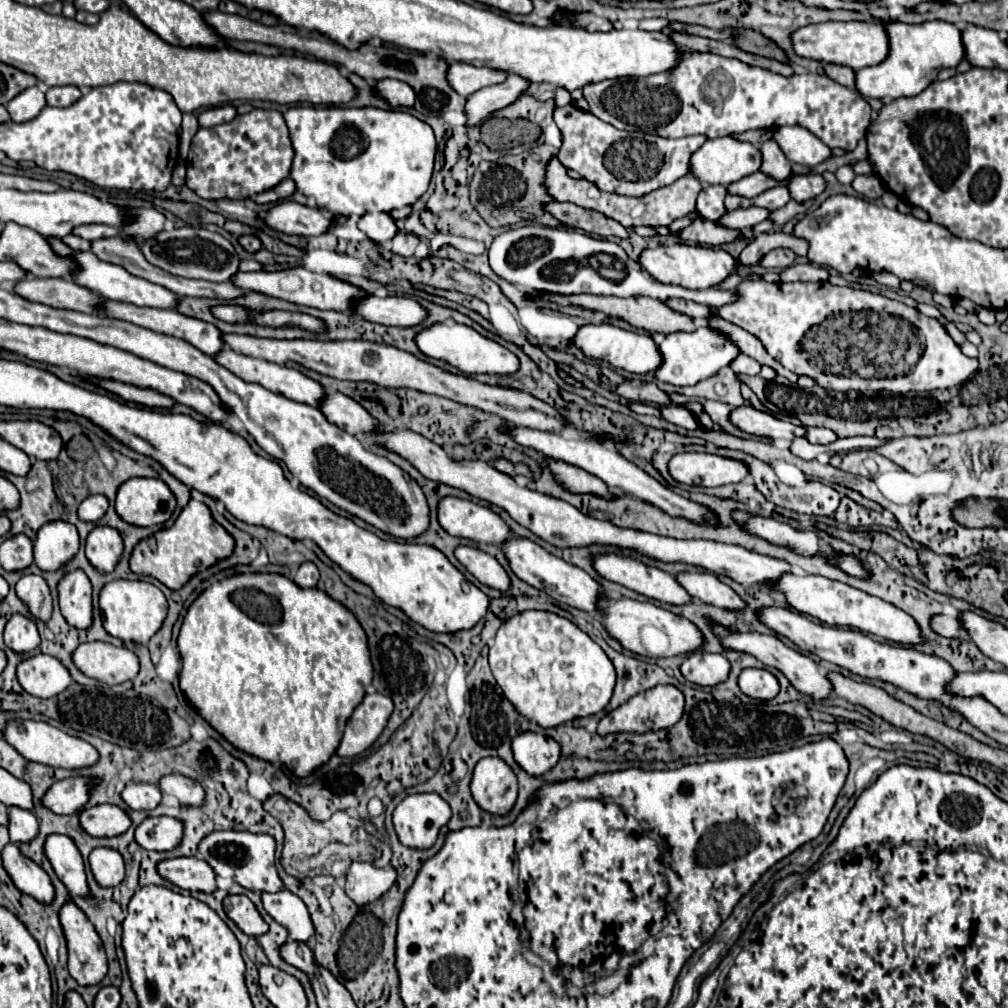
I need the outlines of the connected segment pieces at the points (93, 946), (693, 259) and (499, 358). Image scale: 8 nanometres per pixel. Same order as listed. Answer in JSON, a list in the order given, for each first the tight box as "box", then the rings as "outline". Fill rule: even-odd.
[{"box":[60,902,108,986],"outline":[[[64,902],[60,908],[60,924],[68,946],[68,970],[80,986],[92,986],[102,982],[108,972],[102,940],[86,914],[72,902]]]},{"box":[638,242,736,290],"outline":[[[684,242],[672,246],[656,246],[642,250],[638,258],[640,266],[654,276],[662,284],[676,284],[690,290],[704,290],[720,284],[732,270],[736,270],[736,260],[722,248],[706,248],[706,246],[690,246]]]},{"box":[414,322,518,374],"outline":[[[436,322],[432,326],[422,328],[414,340],[416,340],[418,350],[424,356],[434,358],[434,360],[444,360],[450,366],[454,366],[466,374],[514,374],[518,370],[518,358],[510,350],[506,350],[504,346],[500,346],[494,340],[484,338],[482,334],[478,334],[476,330],[472,330],[464,324],[448,326],[448,324]]]}]

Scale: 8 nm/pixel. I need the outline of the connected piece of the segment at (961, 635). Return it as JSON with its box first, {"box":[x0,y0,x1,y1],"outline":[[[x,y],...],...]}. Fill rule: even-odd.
{"box":[930,614,968,640],"outline":[[[934,614],[930,618],[930,626],[938,636],[944,636],[944,638],[956,638],[956,640],[968,638],[968,632],[964,630],[960,618],[954,614]]]}

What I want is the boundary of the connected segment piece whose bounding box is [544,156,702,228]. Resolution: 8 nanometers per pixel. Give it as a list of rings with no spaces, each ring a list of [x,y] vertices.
[[[554,156],[546,164],[544,188],[558,202],[572,202],[576,206],[596,210],[596,212],[600,212],[600,214],[604,214],[604,216],[620,222],[624,228],[630,228],[630,226],[668,226],[670,222],[674,222],[674,220],[686,216],[686,214],[690,214],[696,208],[696,196],[698,196],[702,184],[692,174],[688,174],[688,176],[676,180],[676,184],[670,184],[668,188],[660,188],[660,190],[650,192],[648,196],[642,196],[642,198],[628,198],[628,196],[604,192],[604,190],[596,188],[592,182],[588,182],[584,178],[578,178],[578,180],[570,178],[566,174],[566,168]]]

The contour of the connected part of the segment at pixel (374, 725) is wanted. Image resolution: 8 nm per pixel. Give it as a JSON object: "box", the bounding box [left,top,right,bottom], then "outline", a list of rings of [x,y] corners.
{"box":[338,692,394,758],"outline":[[[378,692],[366,694],[346,724],[342,742],[338,746],[338,756],[352,758],[368,750],[386,728],[392,708],[394,704],[390,696]]]}

